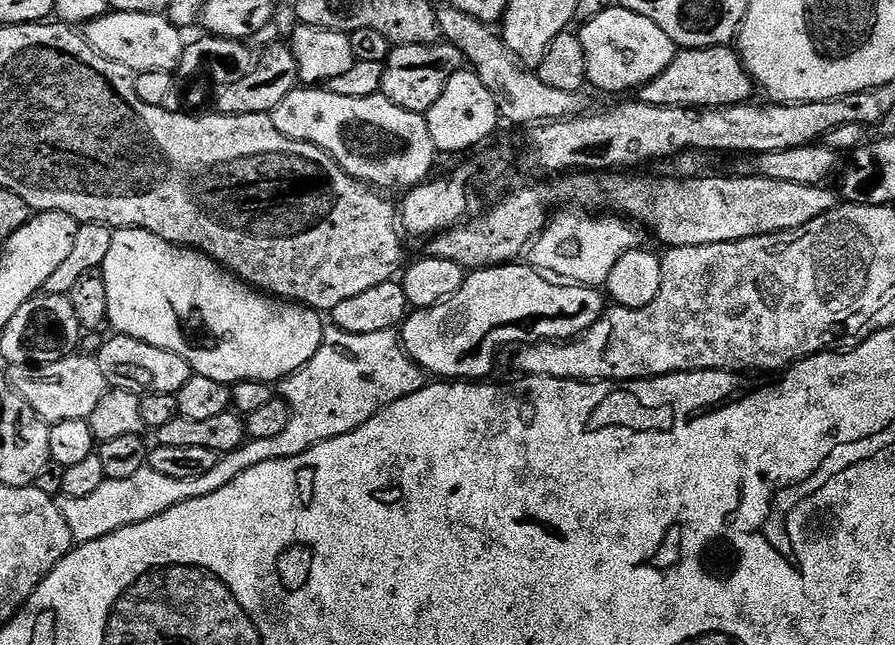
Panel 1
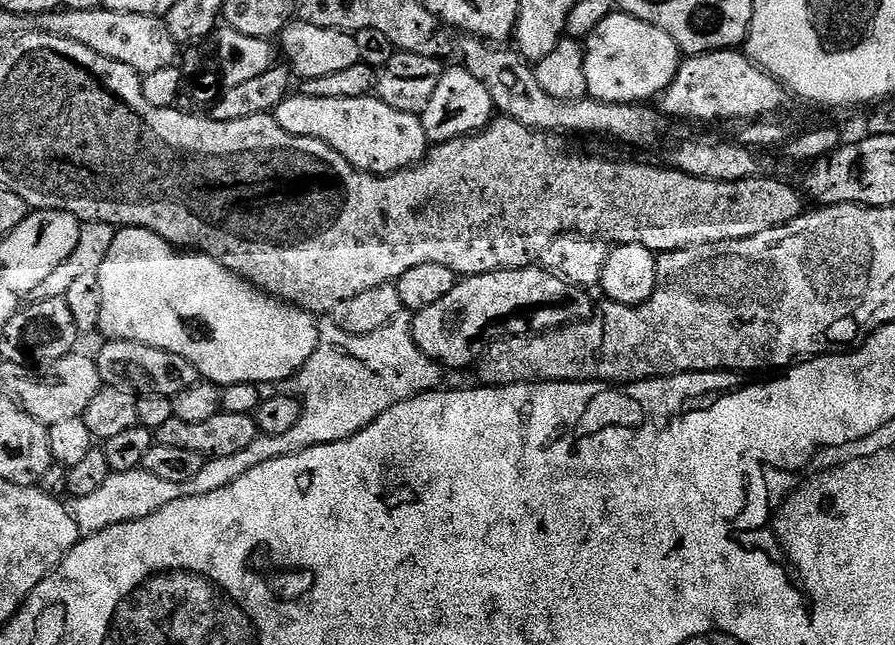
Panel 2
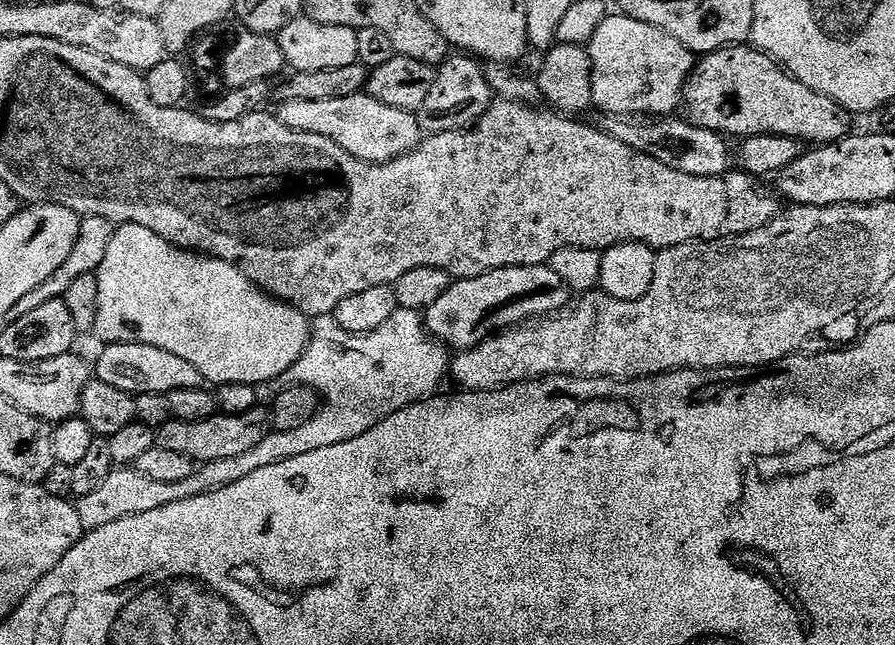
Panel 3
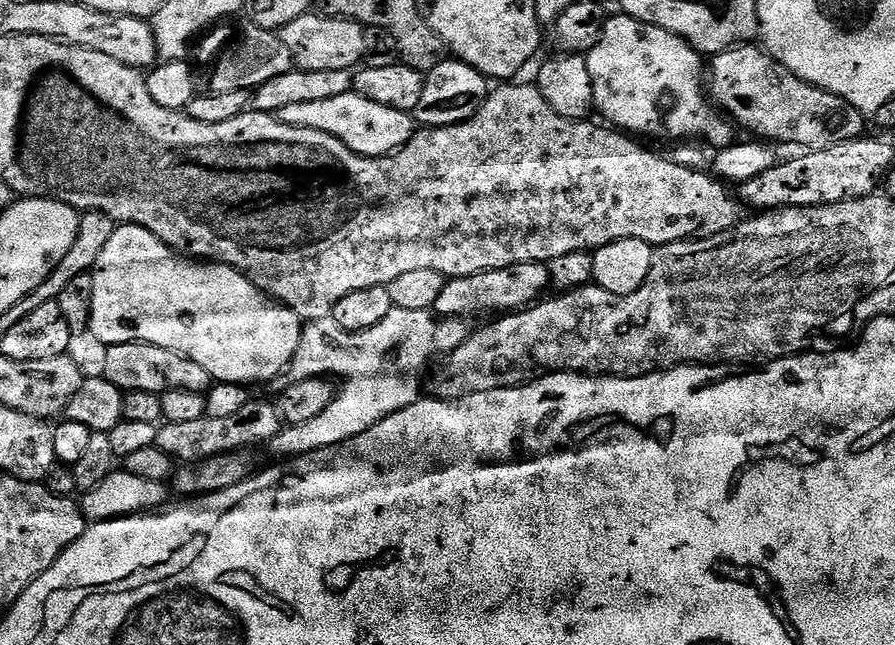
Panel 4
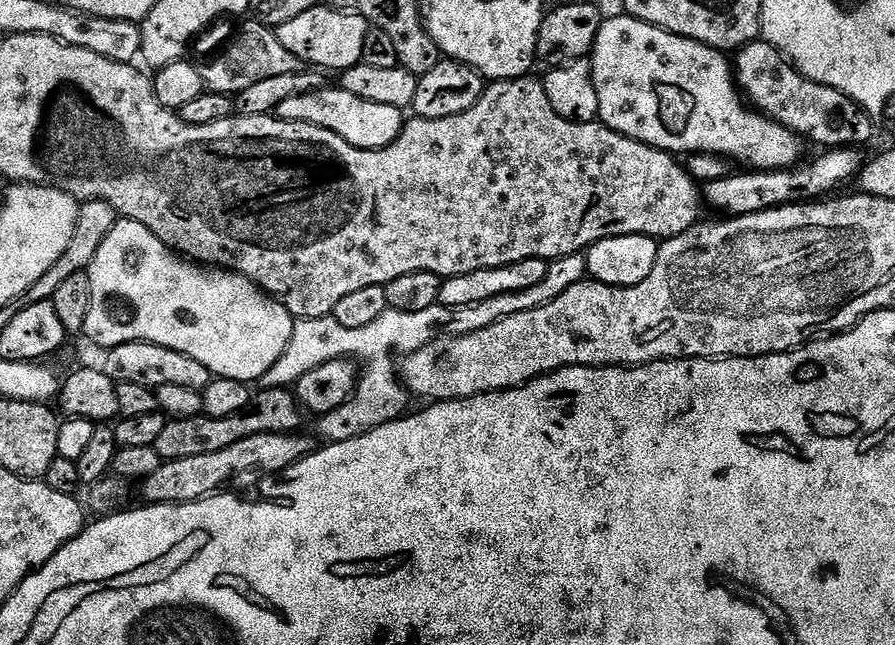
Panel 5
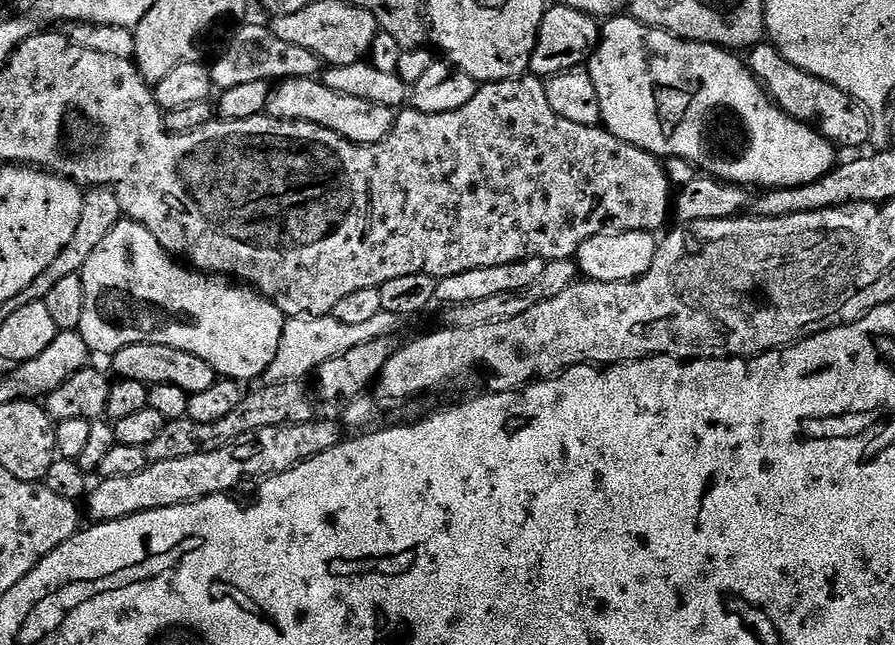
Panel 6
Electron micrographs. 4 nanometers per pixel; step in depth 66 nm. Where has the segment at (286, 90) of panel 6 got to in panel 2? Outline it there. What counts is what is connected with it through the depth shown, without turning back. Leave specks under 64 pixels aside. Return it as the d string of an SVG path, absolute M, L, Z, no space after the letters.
M290 94L276 107L274 115L282 130L295 136L318 138L326 142L326 146L338 150L346 162L371 176L388 176L392 172L401 172L403 168L412 168L424 159L430 147L417 113L394 110L394 106L386 106L386 102L376 99L375 95L362 98L310 98L303 94Z

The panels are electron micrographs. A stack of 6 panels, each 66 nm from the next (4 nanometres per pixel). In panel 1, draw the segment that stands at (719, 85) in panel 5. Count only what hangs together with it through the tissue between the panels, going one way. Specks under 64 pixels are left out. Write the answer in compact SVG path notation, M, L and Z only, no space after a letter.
M613 6L598 14L598 18L583 21L578 35L586 54L587 83L600 92L632 92L661 76L674 62L676 43L650 18Z

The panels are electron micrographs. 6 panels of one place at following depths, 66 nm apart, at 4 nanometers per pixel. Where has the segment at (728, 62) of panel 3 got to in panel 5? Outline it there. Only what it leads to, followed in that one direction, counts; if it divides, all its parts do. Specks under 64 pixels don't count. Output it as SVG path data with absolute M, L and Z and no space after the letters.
M753 40L734 56L734 75L747 103L768 119L786 126L801 141L821 144L824 150L864 146L872 136L873 120L862 104L830 86L822 86L801 74L770 42Z

